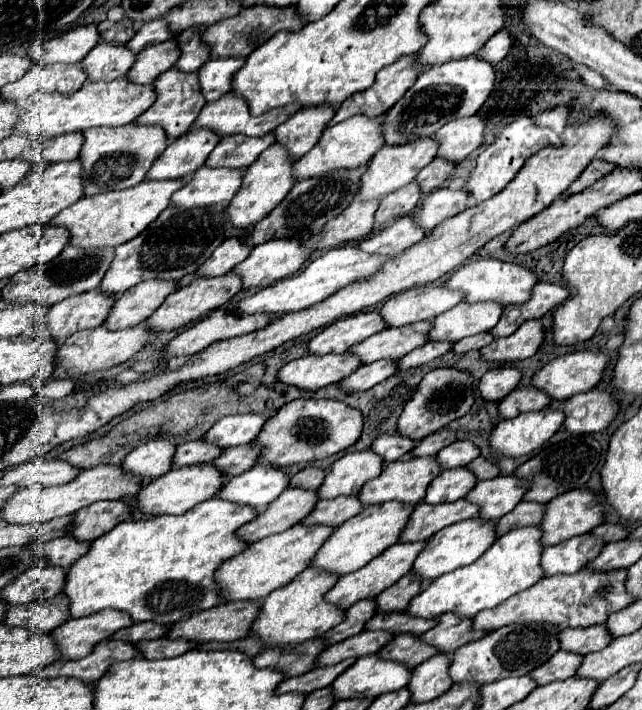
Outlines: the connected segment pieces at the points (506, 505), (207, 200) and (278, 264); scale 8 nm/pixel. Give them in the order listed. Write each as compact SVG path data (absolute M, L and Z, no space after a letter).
M514 474L496 476L492 480L480 480L466 500L480 504L480 518L498 520L516 508L528 488L530 480L526 478L518 478Z
M202 166L194 172L194 178L172 196L172 206L184 210L201 207L225 211L238 184L242 184L242 170Z
M268 240L240 262L234 272L242 276L244 288L264 288L286 276L294 276L314 252L302 248L302 240Z

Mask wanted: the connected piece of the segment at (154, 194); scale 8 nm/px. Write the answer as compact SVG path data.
M144 180L142 184L136 184L134 188L126 190L114 190L104 194L94 194L80 198L76 204L62 210L58 216L54 216L54 224L70 228L70 244L78 248L106 248L106 246L120 246L134 236L138 236L152 220L160 216L164 208L170 206L170 196L182 188L186 180Z

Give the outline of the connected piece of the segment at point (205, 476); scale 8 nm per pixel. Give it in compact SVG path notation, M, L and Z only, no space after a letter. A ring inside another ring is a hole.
M192 464L192 466L184 466L184 468L174 468L168 474L150 482L148 486L142 486L142 490L138 492L140 510L144 514L154 514L154 516L184 514L190 508L194 508L196 504L214 498L218 494L218 488L222 488L224 480L226 480L226 474L222 474L214 464Z

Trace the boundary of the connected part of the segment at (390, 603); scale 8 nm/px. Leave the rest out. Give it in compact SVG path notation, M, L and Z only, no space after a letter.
M414 572L406 574L404 578L400 578L394 586L390 586L388 590L384 590L376 600L378 610L406 610L410 600L422 590L422 578Z

